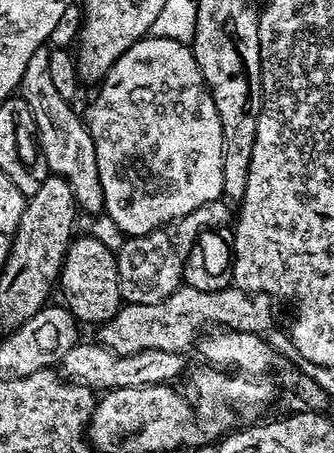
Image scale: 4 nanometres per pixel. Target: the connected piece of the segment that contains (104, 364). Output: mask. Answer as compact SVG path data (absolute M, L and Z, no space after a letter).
M79 341L60 360L58 370L63 378L100 391L114 388L137 387L138 385L173 382L184 369L186 358L181 352L142 350L132 355L118 356L115 351L99 341Z

